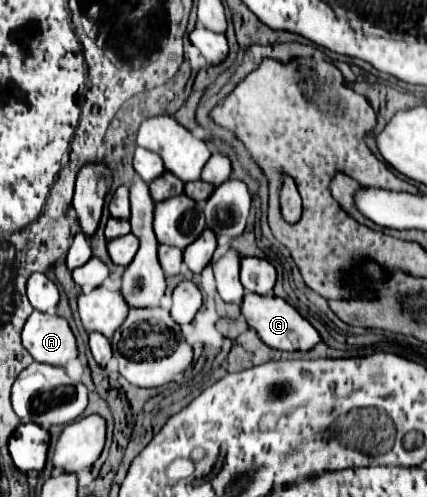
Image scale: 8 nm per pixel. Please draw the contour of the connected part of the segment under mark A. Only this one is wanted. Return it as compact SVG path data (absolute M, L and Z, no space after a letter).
M32 313L24 325L24 331L22 331L22 345L34 357L34 361L48 363L48 365L60 365L62 367L68 359L74 359L78 355L76 339L74 339L66 319L62 319L58 315L48 317L46 313Z

